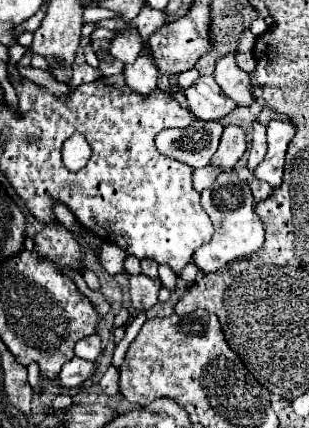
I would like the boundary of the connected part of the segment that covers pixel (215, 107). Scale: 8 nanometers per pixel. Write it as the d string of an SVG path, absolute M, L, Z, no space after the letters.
M213 75L199 77L191 87L185 89L185 97L195 117L205 121L225 117L235 109L235 103L229 97L225 97L221 87L215 83Z

